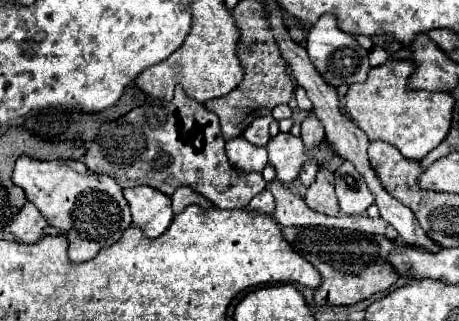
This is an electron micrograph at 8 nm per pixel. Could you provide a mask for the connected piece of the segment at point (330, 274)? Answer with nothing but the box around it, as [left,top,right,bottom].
[282,227,398,305]

